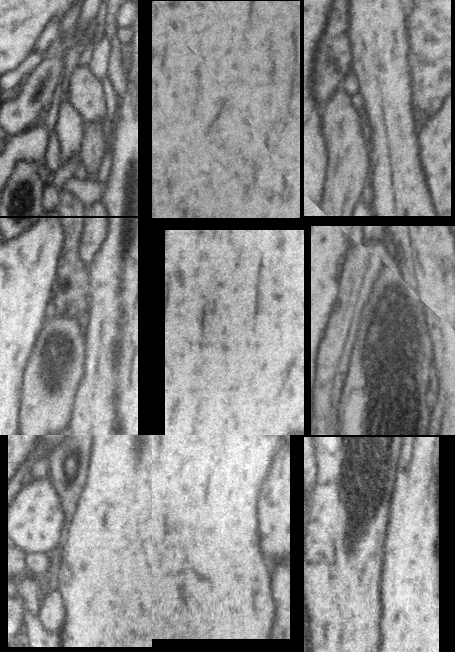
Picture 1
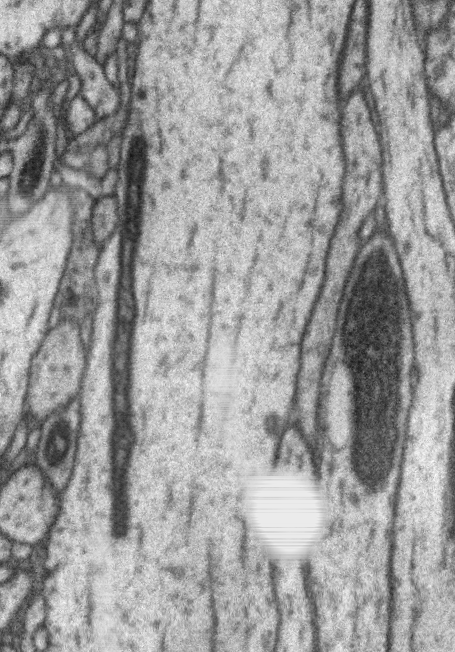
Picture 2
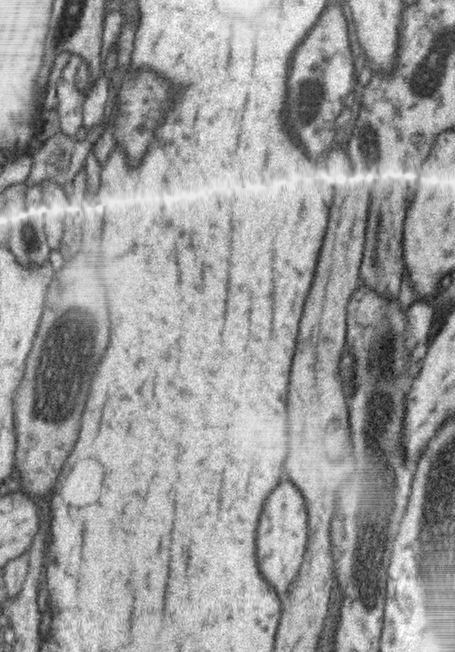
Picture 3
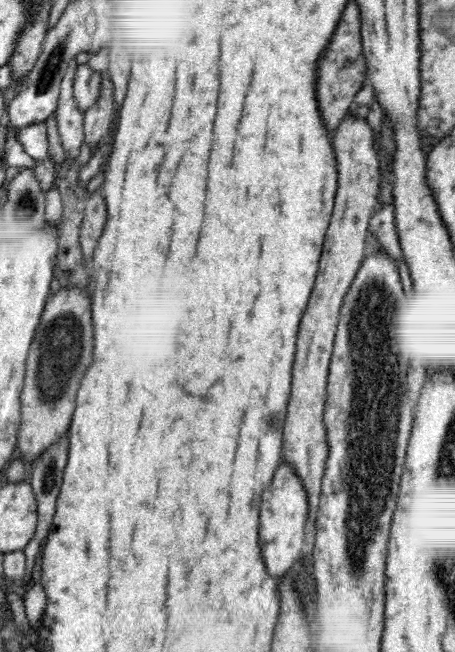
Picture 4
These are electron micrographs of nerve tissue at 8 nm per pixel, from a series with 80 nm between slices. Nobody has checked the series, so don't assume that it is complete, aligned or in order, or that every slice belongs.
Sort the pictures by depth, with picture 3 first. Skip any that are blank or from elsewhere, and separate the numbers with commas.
3, 4, 1, 2

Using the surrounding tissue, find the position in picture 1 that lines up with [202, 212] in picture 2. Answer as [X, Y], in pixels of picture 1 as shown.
[225, 234]

